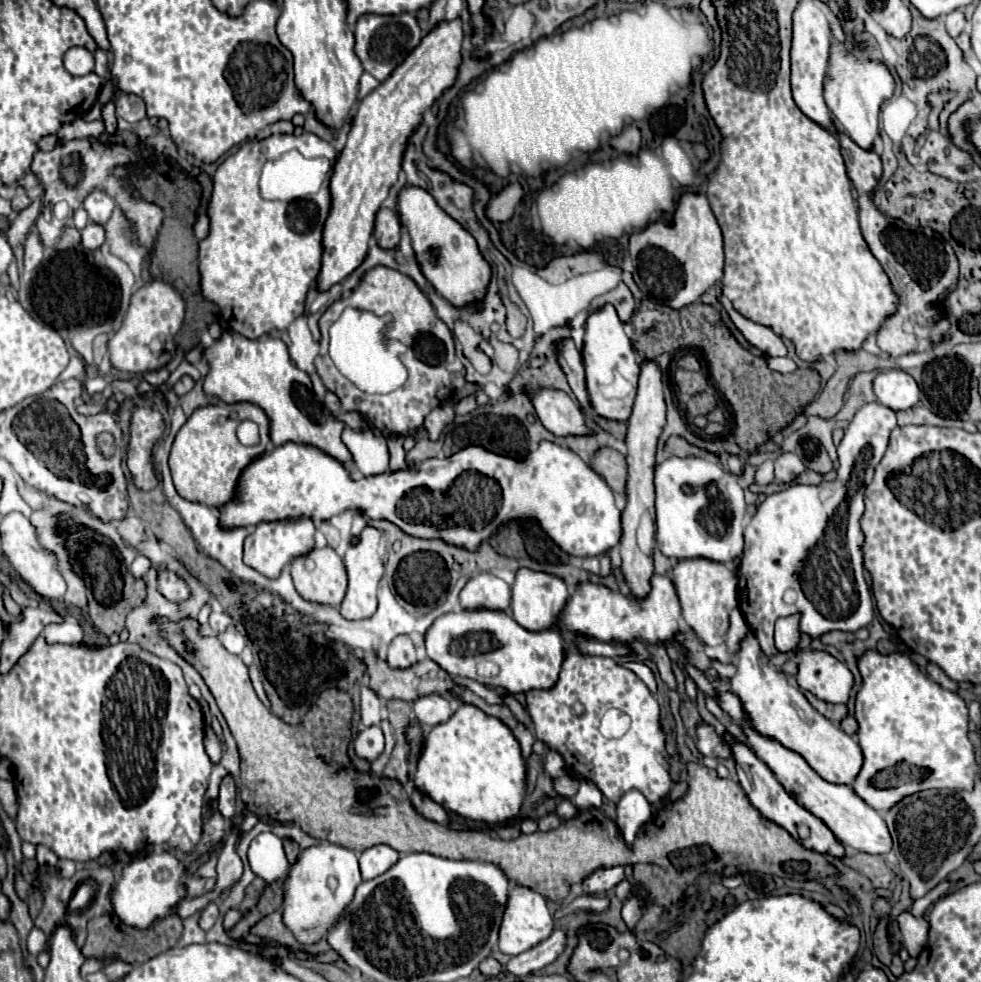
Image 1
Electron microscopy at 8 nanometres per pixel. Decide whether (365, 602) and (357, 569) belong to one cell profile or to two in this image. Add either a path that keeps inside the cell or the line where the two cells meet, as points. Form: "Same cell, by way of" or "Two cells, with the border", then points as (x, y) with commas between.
Same cell, by way of (358, 586)

